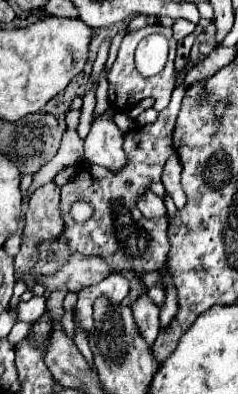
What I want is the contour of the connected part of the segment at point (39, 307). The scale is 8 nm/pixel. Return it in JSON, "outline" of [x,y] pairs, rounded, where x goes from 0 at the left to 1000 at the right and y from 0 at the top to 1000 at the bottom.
{"outline":[[[139,749],[113,769],[80,769],[71,774],[71,805],[80,815],[113,815],[113,820],[147,820],[181,789],[189,789],[189,754],[155,754]]]}

